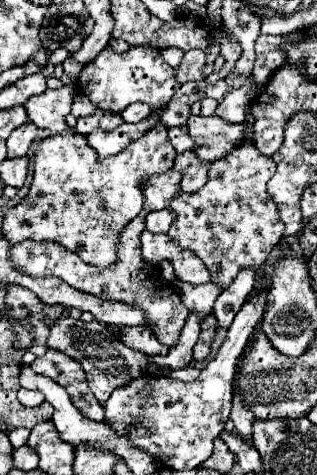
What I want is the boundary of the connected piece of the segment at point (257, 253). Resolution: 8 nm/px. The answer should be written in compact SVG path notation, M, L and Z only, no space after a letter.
M249 102L245 112L247 116L243 122L245 130L241 142L223 158L211 162L207 184L193 194L181 192L169 202L169 210L175 212L175 220L167 236L177 246L195 252L207 266L211 282L219 288L229 288L233 278L245 268L257 270L279 244L285 230L277 204L267 194L267 182L275 172L275 162L255 148Z

